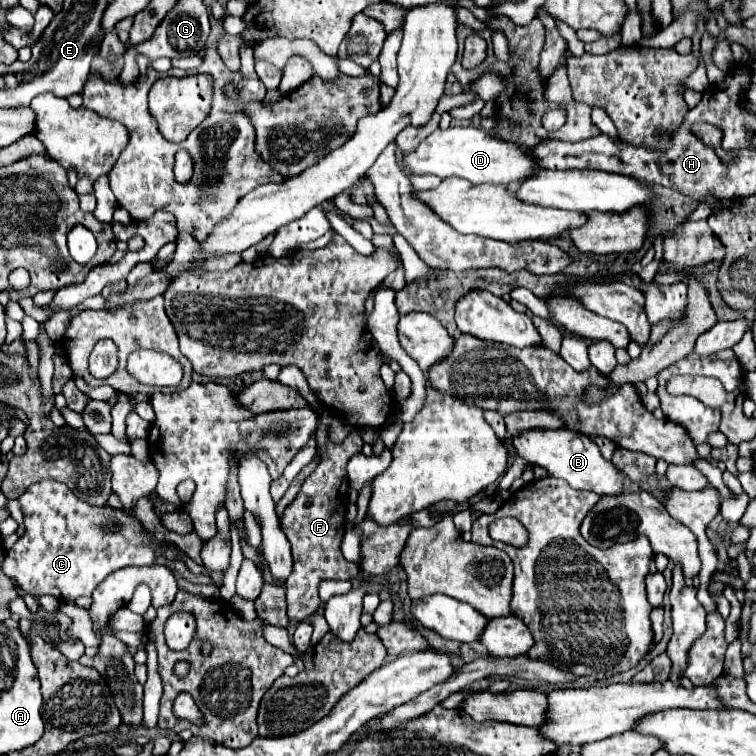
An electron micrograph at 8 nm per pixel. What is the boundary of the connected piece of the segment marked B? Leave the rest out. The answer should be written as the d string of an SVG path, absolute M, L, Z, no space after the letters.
M567 427L561 429L529 429L511 439L515 453L529 461L531 465L545 467L551 477L565 479L575 489L587 489L597 495L619 495L623 491L621 477L617 475L617 467L601 457L595 443L581 435L579 431L571 431Z

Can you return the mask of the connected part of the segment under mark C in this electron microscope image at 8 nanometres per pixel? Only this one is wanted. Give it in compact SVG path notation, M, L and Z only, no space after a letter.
M53 479L33 483L19 497L19 505L25 533L7 551L3 573L13 579L23 593L33 597L53 595L59 601L75 601L77 597L91 595L109 573L121 567L155 563L167 547L173 547L179 557L185 555L177 545L159 541L125 509L89 505L65 487L65 483Z

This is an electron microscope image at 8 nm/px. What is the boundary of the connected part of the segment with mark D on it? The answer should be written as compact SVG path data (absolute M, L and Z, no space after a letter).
M449 127L445 131L437 129L427 139L423 139L417 149L403 153L401 165L411 173L431 173L441 179L455 175L469 179L471 183L493 185L509 185L525 175L531 175L533 171L533 161L523 147L495 139L479 127Z

